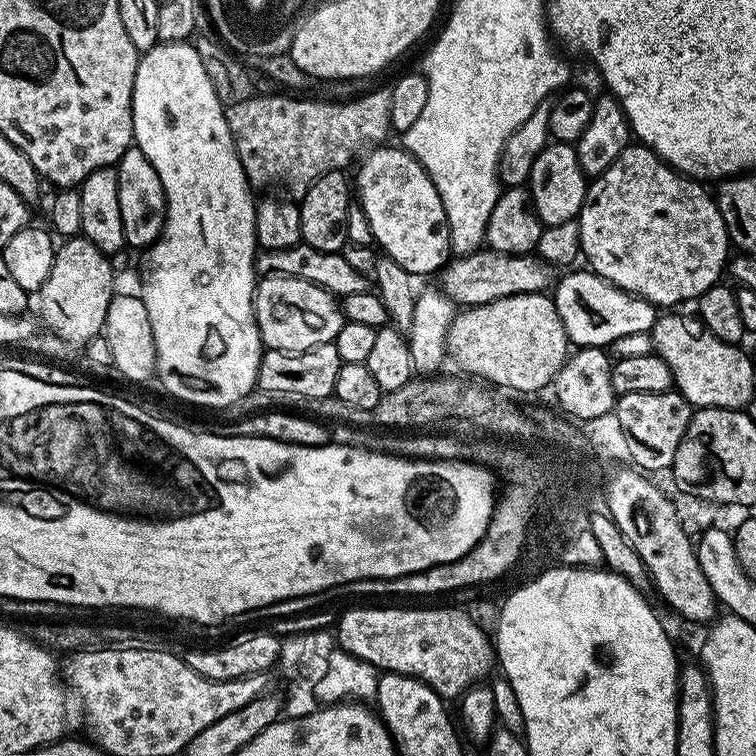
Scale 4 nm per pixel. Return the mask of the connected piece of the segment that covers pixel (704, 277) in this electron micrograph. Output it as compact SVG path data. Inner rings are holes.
M629 143L612 165L589 183L584 196L578 223L580 250L583 259L588 259L587 267L614 286L657 306L695 301L717 284L723 272L725 275L730 260L726 222L722 222L715 199L704 188L703 183L677 172L646 145Z

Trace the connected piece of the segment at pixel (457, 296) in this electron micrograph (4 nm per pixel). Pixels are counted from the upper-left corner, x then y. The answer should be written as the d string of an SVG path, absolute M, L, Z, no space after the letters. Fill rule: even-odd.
M481 250L469 256L456 256L439 273L439 287L445 296L452 299L457 306L473 304L489 304L498 298L506 298L510 294L526 294L527 292L547 293L554 284L553 265L544 263L535 255L507 256L501 252Z

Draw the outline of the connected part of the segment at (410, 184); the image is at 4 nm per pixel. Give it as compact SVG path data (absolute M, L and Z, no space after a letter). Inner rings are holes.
M400 146L388 147L373 147L359 161L356 180L354 176L358 206L366 214L373 241L377 245L380 243L379 251L383 255L394 258L402 270L416 278L439 273L450 260L448 223L442 198L438 198L438 190L434 190L434 182L424 167L409 152Z

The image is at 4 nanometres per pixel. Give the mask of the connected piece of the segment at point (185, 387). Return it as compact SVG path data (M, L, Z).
M181 42L178 44L157 43L156 47L143 53L136 65L134 78L134 94L132 95L132 138L135 147L146 154L150 166L158 174L162 182L164 197L168 203L168 213L164 219L164 229L159 238L143 249L144 261L140 264L139 295L144 301L146 310L150 314L150 326L154 334L156 347L156 376L160 384L172 396L185 400L188 404L201 404L204 408L228 408L239 400L244 400L251 394L252 388L257 387L260 379L260 361L264 359L264 339L260 337L258 322L256 321L256 286L258 273L256 271L256 257L258 245L256 243L256 205L252 200L253 189L248 183L246 174L242 170L242 162L238 162L238 154L234 146L234 138L230 134L230 126L224 117L226 108L221 104L214 86L210 82L210 74L206 74L206 66L202 66L202 58L198 54L195 43Z

